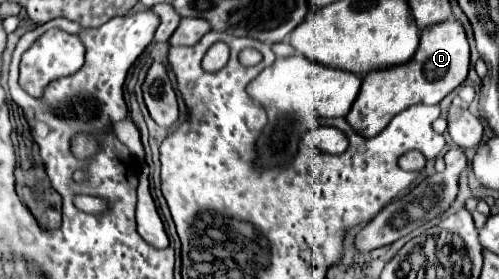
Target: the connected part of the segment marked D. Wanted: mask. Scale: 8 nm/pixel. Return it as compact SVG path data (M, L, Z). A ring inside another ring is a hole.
M449 18L443 24L433 24L421 32L419 50L409 62L383 70L371 70L363 76L359 96L347 114L347 122L357 134L371 138L379 134L391 122L391 118L405 108L413 104L439 104L449 92L465 82L469 72L469 58L471 50L467 34L459 20Z

